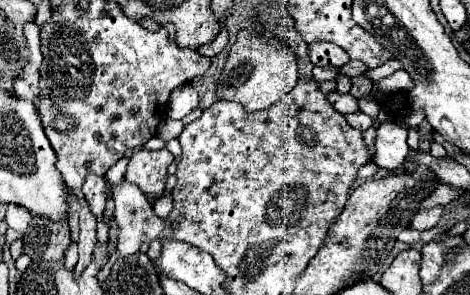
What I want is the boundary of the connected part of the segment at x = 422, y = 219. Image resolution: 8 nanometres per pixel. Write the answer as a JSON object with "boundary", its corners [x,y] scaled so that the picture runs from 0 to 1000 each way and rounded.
{"boundary":[[[930,698],[930,705],[917,705],[917,712],[896,712],[896,719],[887,719],[887,725],[879,732],[870,773],[891,780],[891,786],[913,780],[913,773],[930,766],[930,753],[934,753],[934,739],[938,739],[938,719],[943,719],[943,698]]]}

